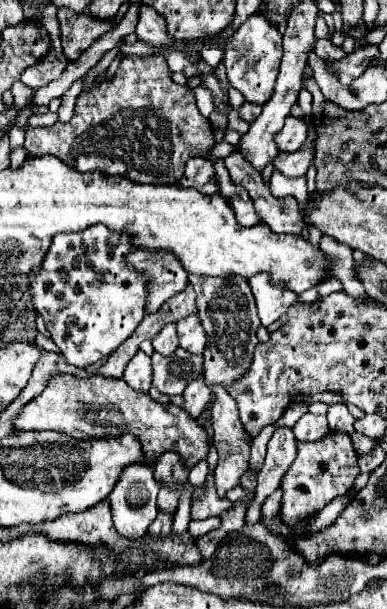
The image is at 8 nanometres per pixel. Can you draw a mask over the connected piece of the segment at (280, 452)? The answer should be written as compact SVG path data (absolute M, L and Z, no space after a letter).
M278 427L274 435L268 441L268 451L266 451L266 461L258 473L258 487L256 487L256 497L252 505L248 507L246 513L246 523L254 525L260 521L260 507L268 495L272 495L286 469L296 457L296 443L294 443L294 429L292 427Z

